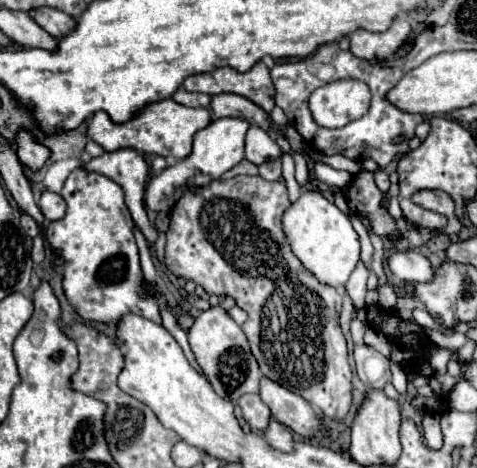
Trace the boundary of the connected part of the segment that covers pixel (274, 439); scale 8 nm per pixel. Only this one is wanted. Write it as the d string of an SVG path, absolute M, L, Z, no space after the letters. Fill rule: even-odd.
M271 420L263 434L265 434L267 442L269 442L273 448L277 448L277 450L281 450L281 452L291 452L291 450L293 450L293 436L291 436L291 432L287 430L287 426L283 426L281 422Z

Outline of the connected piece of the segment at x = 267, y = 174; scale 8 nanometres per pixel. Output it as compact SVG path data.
M271 160L258 166L259 175L267 181L276 181L282 177L282 162Z

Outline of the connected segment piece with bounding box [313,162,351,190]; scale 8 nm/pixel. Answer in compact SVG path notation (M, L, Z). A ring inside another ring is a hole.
M315 162L313 172L315 172L315 176L317 176L321 182L325 182L327 186L337 188L337 190L341 190L341 188L349 182L349 178L351 178L351 174L349 174L349 172L335 170L335 168L331 168L331 166L323 164L323 162Z

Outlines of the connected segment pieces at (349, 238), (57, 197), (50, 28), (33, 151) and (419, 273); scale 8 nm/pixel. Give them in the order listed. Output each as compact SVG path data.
M305 190L301 198L291 204L291 208L283 214L283 232L293 254L319 282L333 288L343 288L347 284L359 262L359 236L351 226L351 220L321 192Z
M43 192L41 200L39 200L39 208L43 212L43 216L51 222L51 220L61 220L65 216L65 200L61 198L61 194L55 192Z
M43 6L43 8L37 8L37 10L29 10L29 16L45 30L49 32L51 36L55 38L61 38L65 34L69 34L75 26L75 20L61 12L61 10L53 10L49 6Z
M19 132L17 142L17 156L25 166L29 166L31 170L39 170L47 162L51 152L43 144L37 144L29 132Z
M399 250L387 258L389 272L395 280L409 280L409 282L427 282L433 278L431 262L415 252L415 250Z

